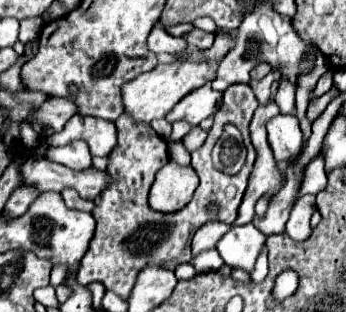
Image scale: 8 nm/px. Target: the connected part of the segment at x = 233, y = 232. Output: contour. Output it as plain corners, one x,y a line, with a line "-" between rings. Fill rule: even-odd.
244,224
244,226
232,226
222,236
216,248
228,266
252,272
256,258
264,248
264,242
266,236
260,230
256,230
254,224

